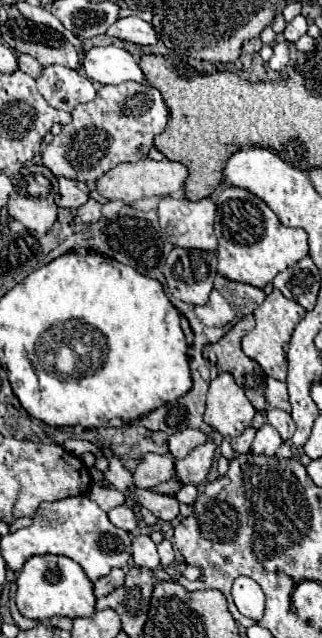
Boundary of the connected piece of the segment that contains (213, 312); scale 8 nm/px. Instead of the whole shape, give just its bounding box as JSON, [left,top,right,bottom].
[195,290,235,326]

